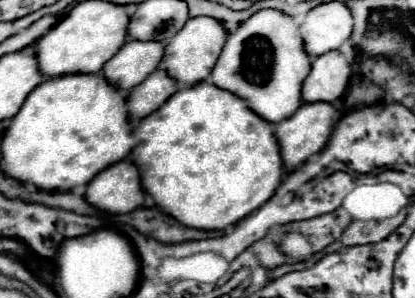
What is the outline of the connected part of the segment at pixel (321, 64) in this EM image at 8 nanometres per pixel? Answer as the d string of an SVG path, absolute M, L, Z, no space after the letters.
M331 50L313 60L311 74L303 82L303 100L341 100L349 88L351 62L339 52Z

